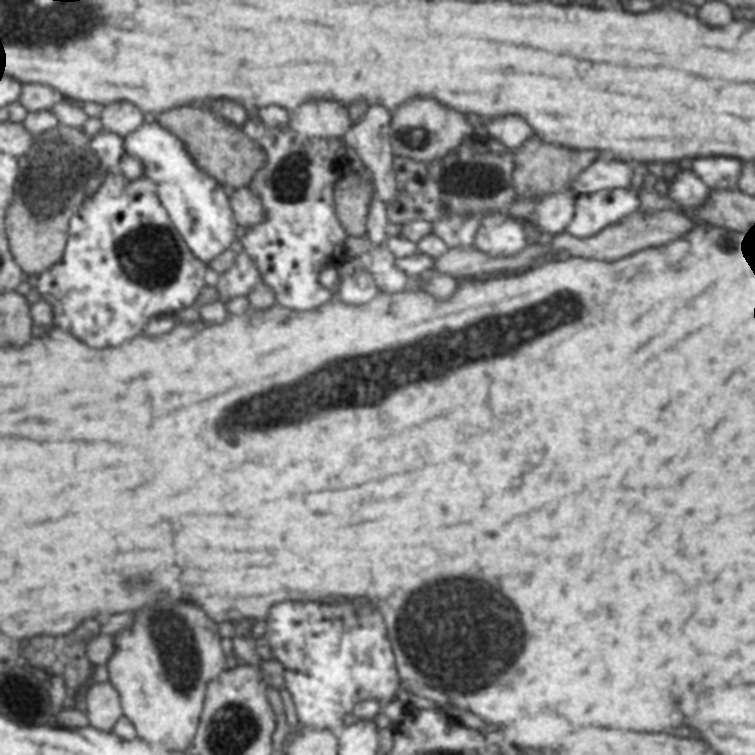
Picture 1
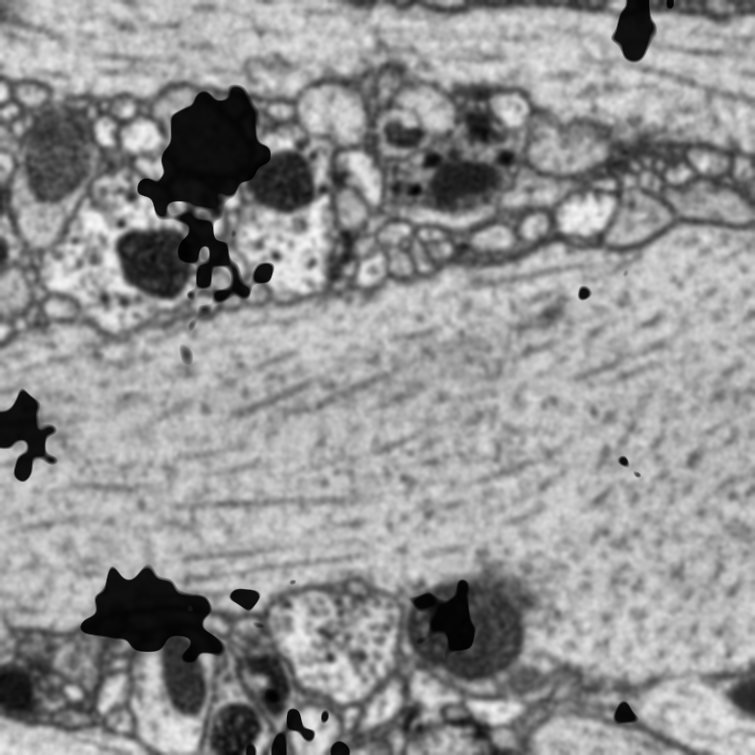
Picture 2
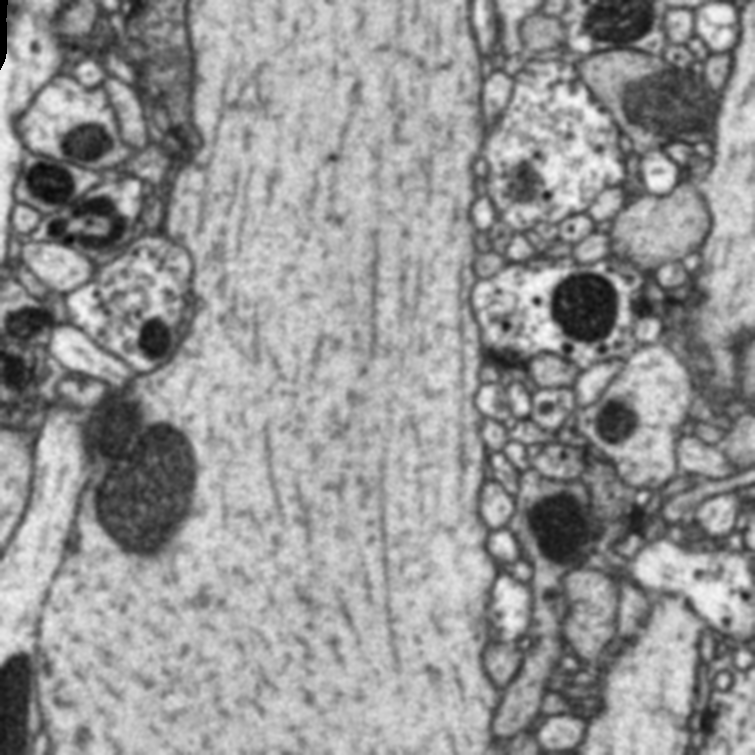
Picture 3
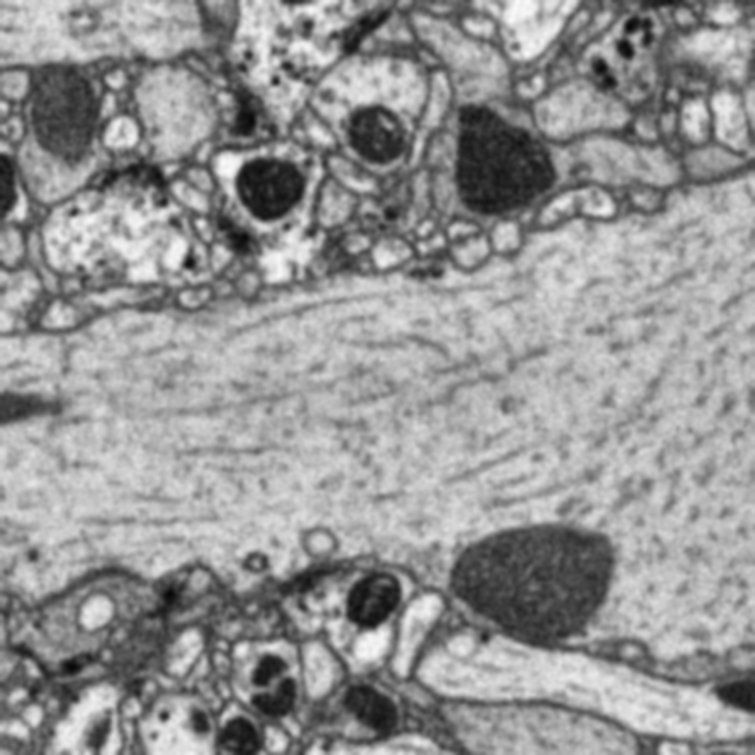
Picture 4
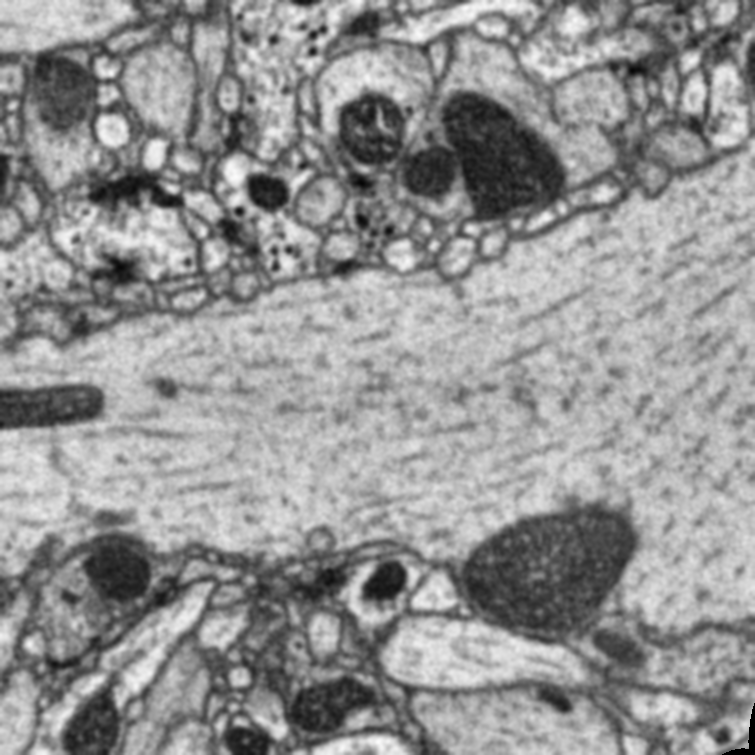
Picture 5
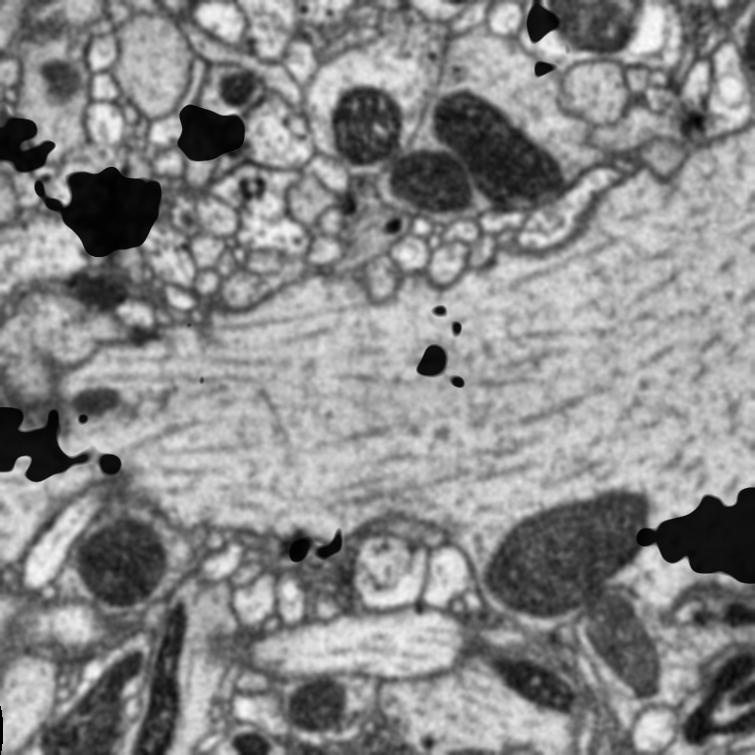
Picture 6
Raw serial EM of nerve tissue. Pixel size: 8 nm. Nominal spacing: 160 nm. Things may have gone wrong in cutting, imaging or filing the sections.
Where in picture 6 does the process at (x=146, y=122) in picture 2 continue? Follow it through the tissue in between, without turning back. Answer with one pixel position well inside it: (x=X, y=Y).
(x=104, y=122)

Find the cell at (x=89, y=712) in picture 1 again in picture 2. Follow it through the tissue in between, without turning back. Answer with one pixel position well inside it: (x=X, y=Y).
(x=113, y=694)

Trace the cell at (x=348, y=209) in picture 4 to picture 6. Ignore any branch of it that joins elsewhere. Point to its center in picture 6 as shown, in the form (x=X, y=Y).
(x=308, y=199)

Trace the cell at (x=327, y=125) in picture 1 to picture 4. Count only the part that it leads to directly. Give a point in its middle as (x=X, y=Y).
(x=373, y=101)

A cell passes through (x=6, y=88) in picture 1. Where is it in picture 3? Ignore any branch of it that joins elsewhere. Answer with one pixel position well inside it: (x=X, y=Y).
(x=717, y=26)

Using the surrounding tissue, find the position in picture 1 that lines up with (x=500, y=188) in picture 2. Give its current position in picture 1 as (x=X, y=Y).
(x=500, y=188)

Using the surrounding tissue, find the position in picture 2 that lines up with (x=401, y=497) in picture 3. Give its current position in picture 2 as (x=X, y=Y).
(x=492, y=336)

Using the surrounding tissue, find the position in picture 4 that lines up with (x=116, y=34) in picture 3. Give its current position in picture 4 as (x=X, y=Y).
(x=79, y=689)

